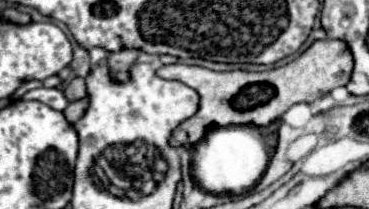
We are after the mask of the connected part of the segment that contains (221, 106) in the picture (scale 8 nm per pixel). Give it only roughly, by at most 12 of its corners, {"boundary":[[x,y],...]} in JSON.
{"boundary":[[315,41],[259,73],[163,65],[199,93],[177,129],[183,145],[211,127],[269,125],[295,103],[347,85],[343,41]]}

